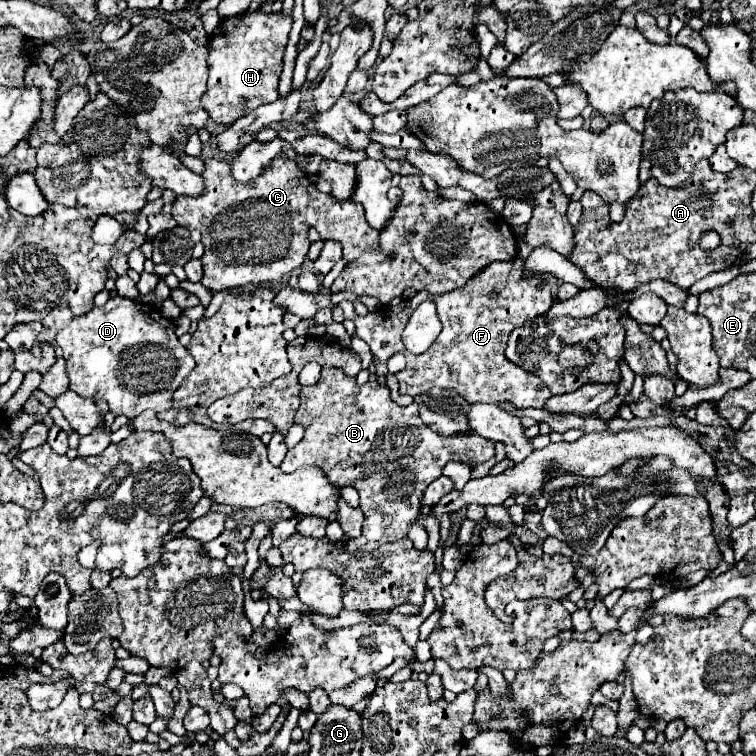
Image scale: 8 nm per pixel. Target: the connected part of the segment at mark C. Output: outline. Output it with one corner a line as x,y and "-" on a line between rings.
278,155
252,183
236,183
228,175
228,165
216,159
204,161
200,177
204,179
204,195
198,195
196,199
178,195
172,203
172,217
178,225
186,229
198,229
202,233
202,285
210,291
226,291
248,283
262,285
280,281
284,275
290,275
306,259
310,247
308,227
314,227
324,239
340,241
343,245
343,258
347,262
358,259
366,249
372,249
378,243
378,231
368,225
362,205
352,201
336,201
332,195
320,193
316,185
306,177
306,173
296,165
296,161
286,161
284,155

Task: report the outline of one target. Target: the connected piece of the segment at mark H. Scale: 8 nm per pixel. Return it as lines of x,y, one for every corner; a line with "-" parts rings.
262,11
254,13
240,13
234,17
228,17
218,23
214,33
210,35
210,57
208,57
208,89
202,95
202,107
208,111
210,119
214,123
232,125
236,119
244,117
250,109
256,109
264,103
278,99
278,77
282,73
282,57
288,43
288,33
292,27
292,17
282,17
280,13
266,15

